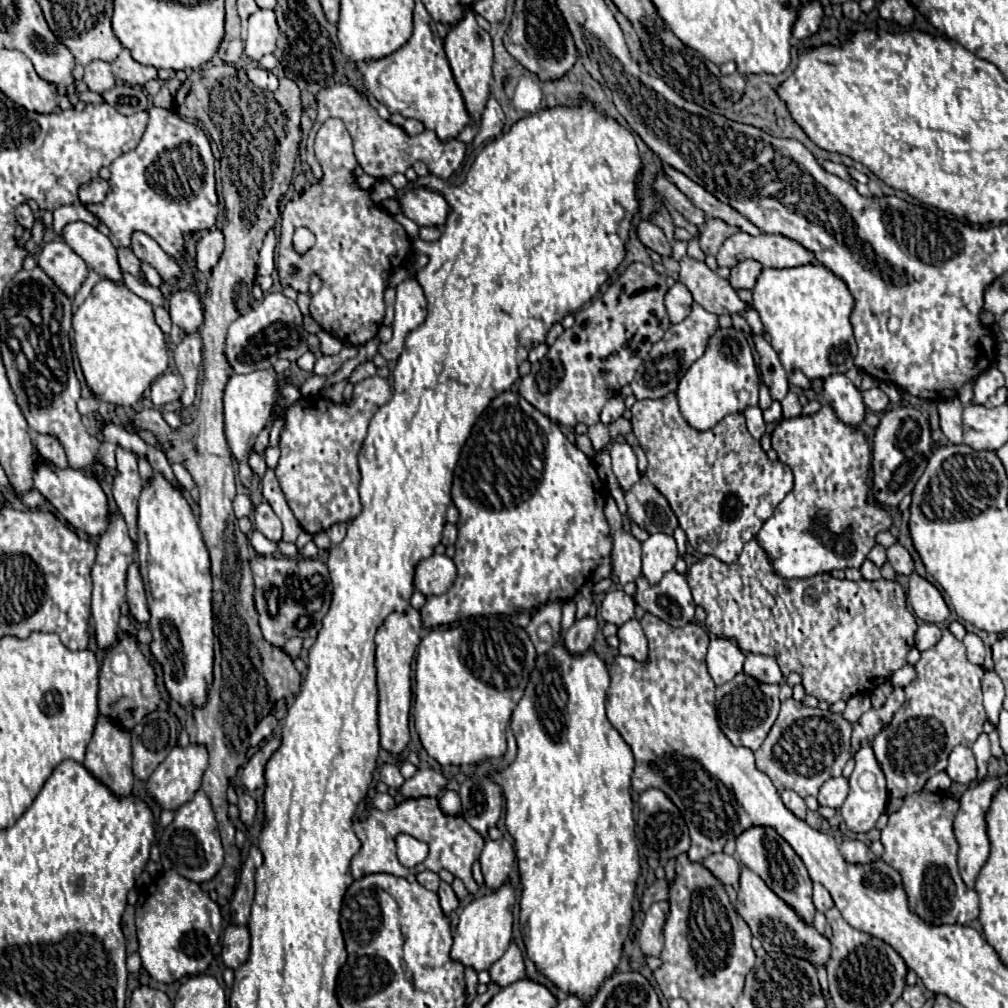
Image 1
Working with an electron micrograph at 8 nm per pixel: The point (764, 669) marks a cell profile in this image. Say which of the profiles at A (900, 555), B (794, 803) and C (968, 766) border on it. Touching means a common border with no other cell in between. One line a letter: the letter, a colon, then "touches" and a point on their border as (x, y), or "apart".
A: apart
B: apart
C: apart

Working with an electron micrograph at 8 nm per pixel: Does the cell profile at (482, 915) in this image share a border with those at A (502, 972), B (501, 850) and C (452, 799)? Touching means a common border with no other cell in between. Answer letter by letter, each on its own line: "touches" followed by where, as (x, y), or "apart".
A: touches (501, 956)
B: touches (499, 887)
C: apart

